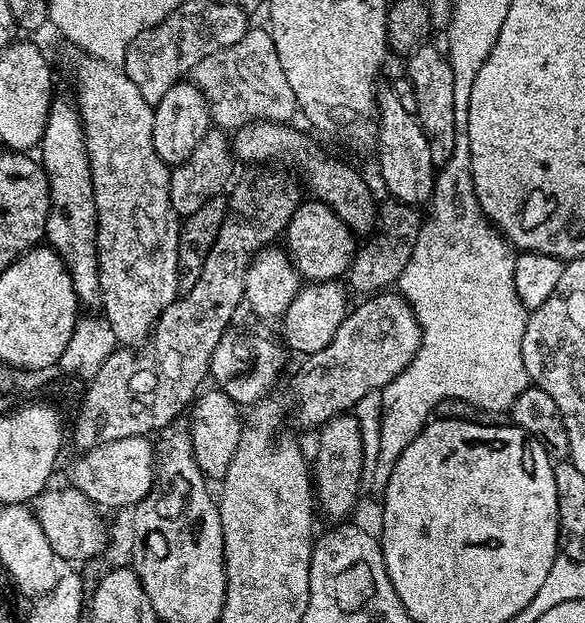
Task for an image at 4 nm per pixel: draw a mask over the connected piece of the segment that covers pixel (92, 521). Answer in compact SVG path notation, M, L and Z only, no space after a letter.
M71 486L56 490L48 488L34 498L32 509L59 561L84 562L105 548L106 530L98 516L99 511L78 489Z

